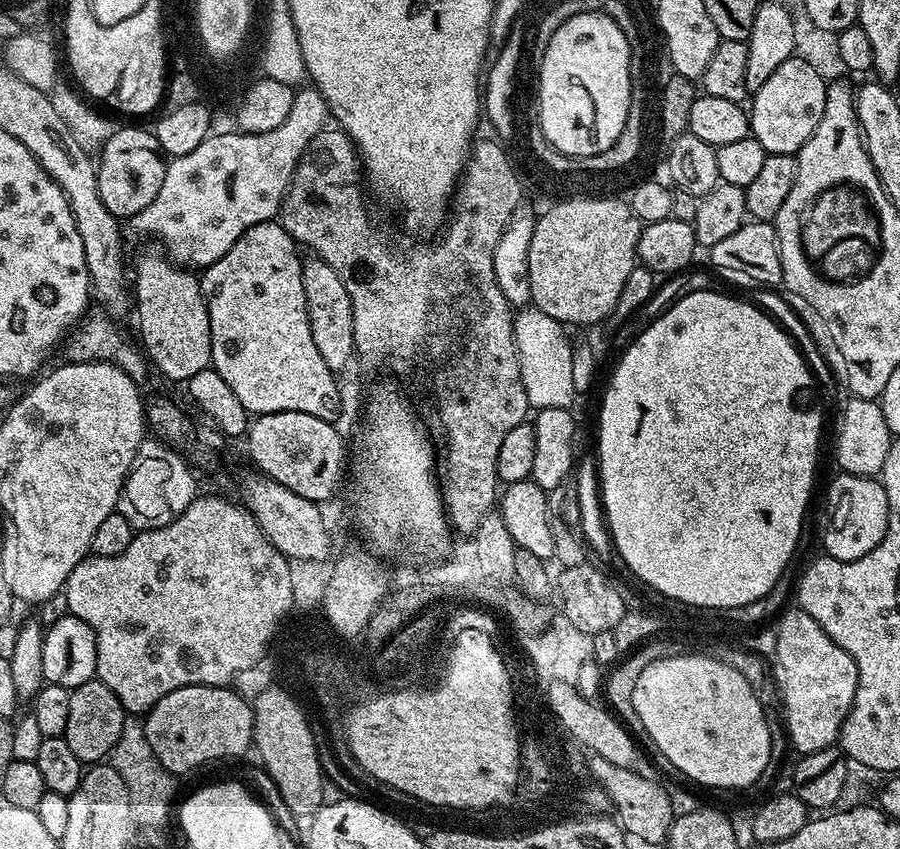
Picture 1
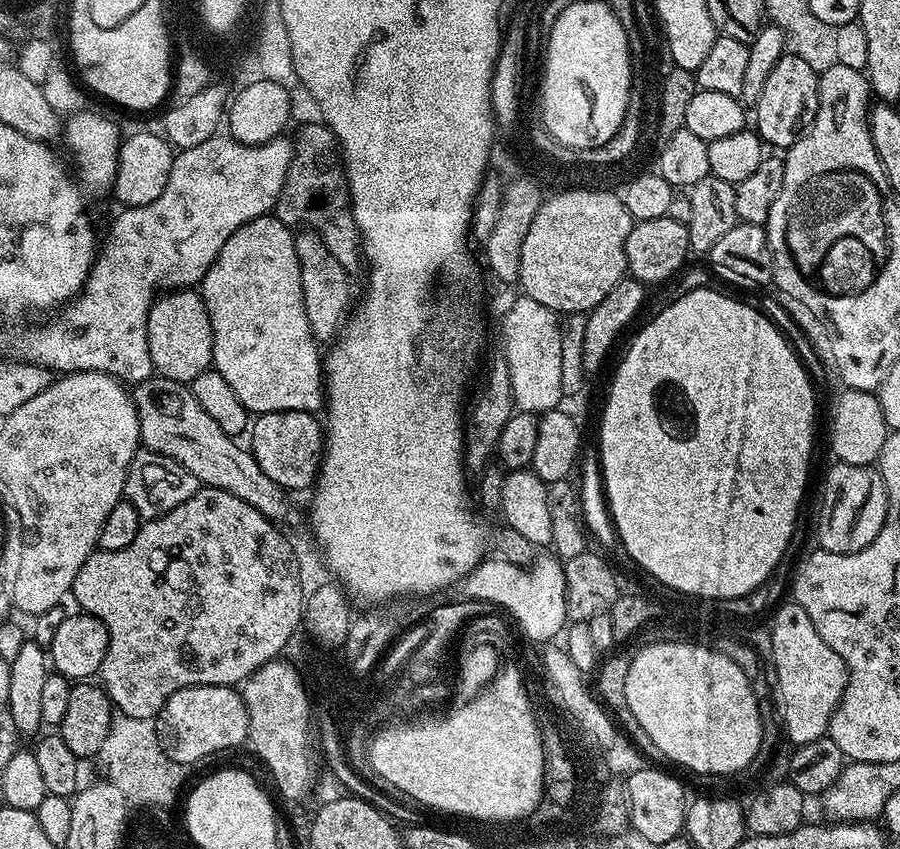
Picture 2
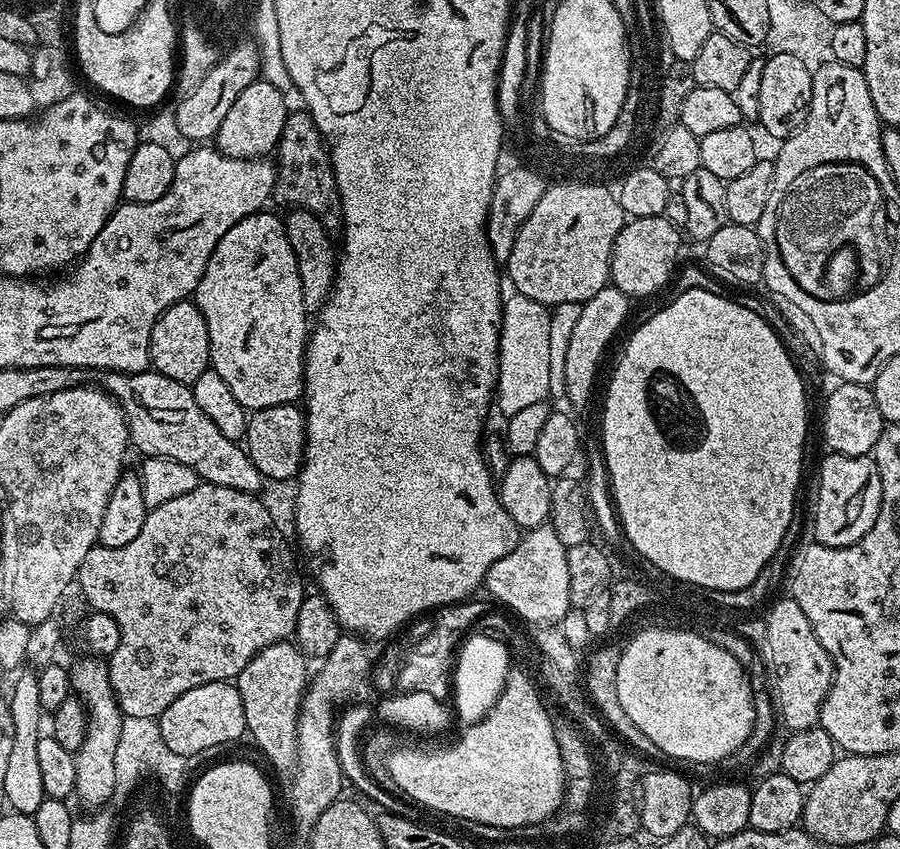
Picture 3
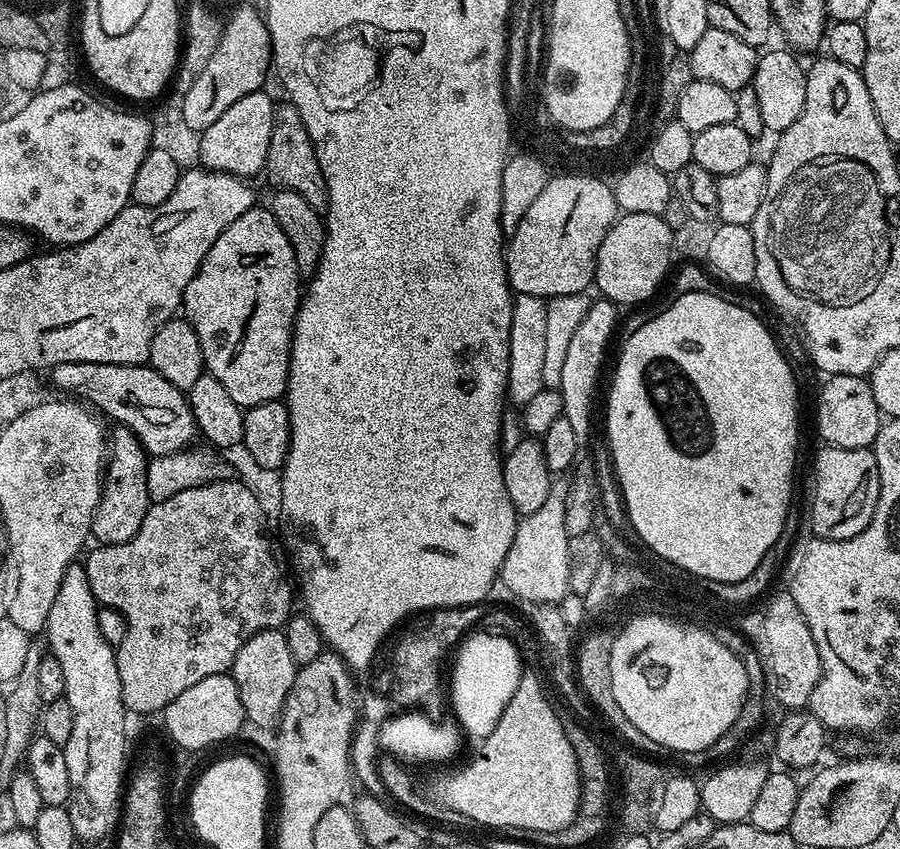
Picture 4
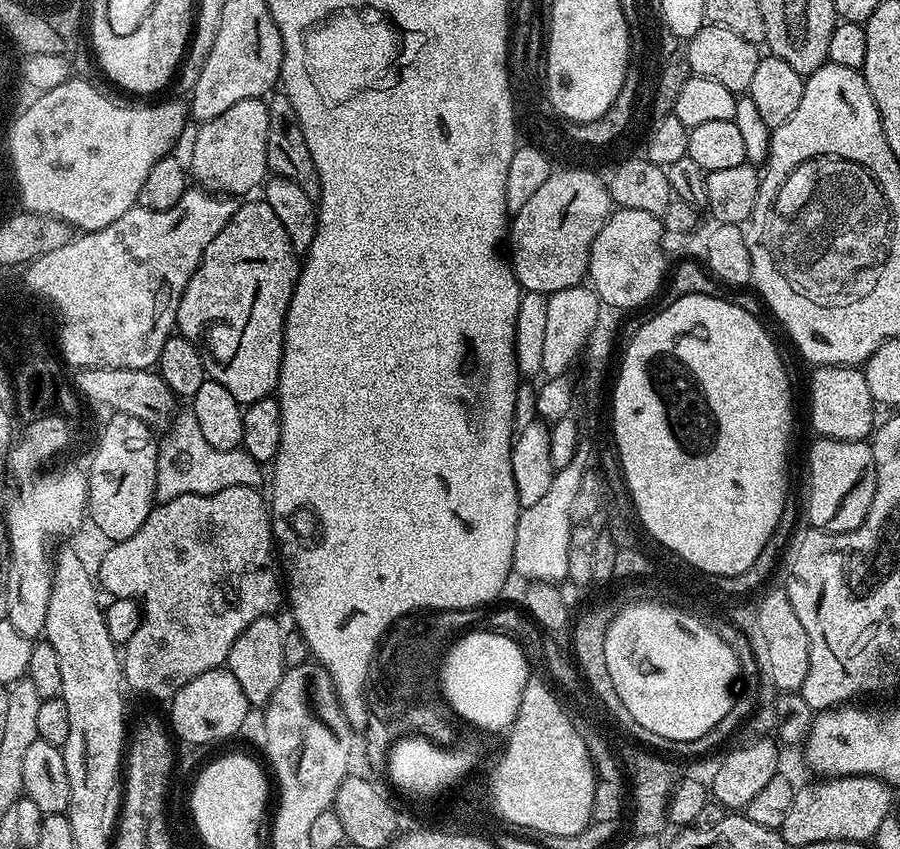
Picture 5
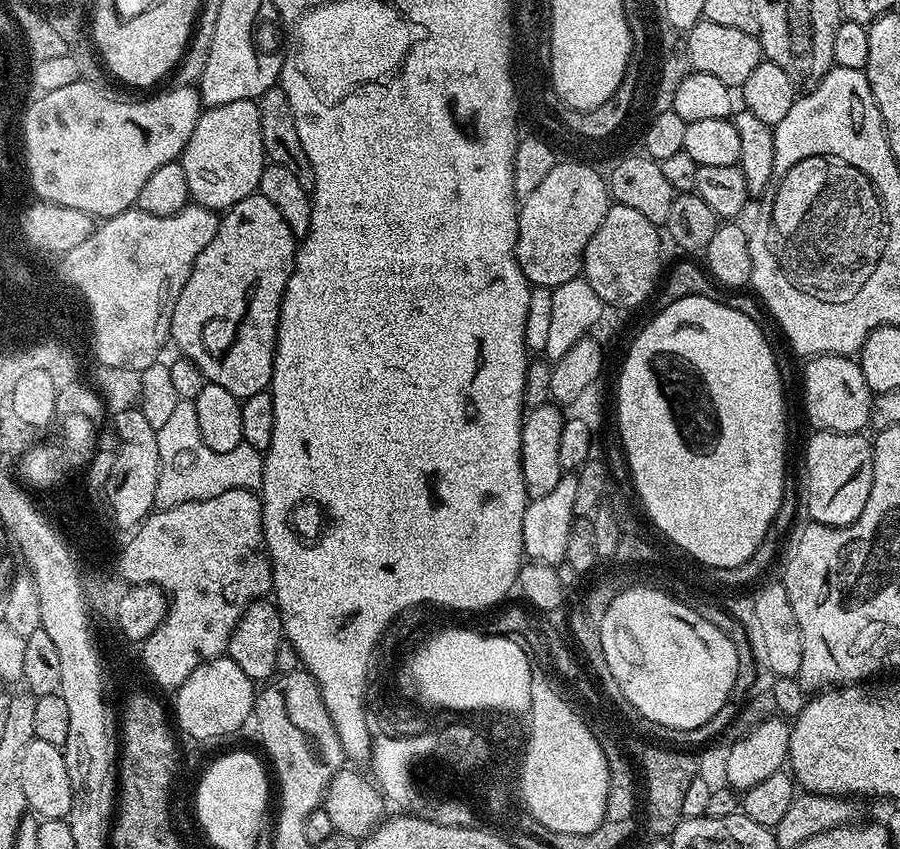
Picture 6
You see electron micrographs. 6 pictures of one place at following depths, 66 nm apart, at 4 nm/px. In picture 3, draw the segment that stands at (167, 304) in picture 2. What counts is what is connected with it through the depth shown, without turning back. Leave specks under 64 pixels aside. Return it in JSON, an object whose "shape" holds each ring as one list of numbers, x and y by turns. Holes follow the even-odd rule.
{"shape":[[191,299,179,300,162,313,158,322,154,322,148,343,148,358,155,371,189,386,203,372,209,371,210,334,206,330,206,318,202,318,198,306]]}

